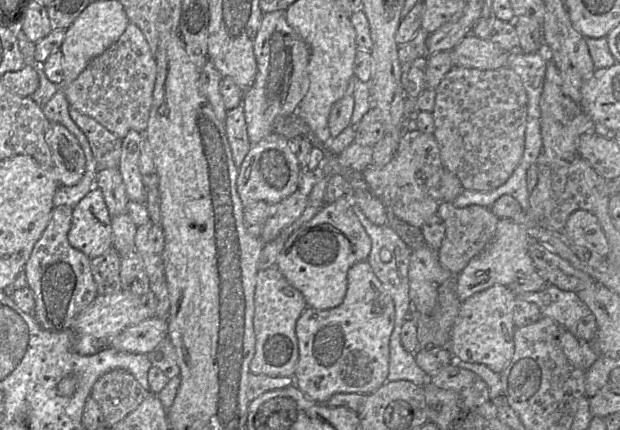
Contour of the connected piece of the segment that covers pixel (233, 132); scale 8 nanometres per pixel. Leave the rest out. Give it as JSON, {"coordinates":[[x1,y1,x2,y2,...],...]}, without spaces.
{"coordinates":[[241,105,227,111,225,128,234,163,240,167,251,148,245,114]]}

